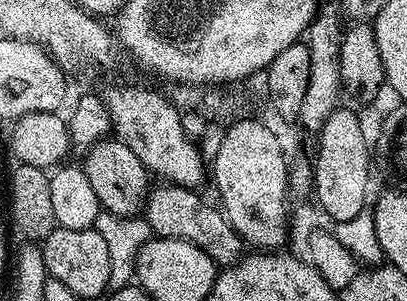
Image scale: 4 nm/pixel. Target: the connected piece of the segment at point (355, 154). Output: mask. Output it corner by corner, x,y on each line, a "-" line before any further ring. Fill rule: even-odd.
337,109
317,133
319,148
315,151
315,163
313,159
313,188
315,187
315,198
313,199
318,210
324,216
327,214
332,219
331,223
335,225
350,221
365,211
363,202
367,199
367,182
371,179
371,155
373,159
372,148
371,151
367,148
367,139
363,136
362,121
353,112
343,110

